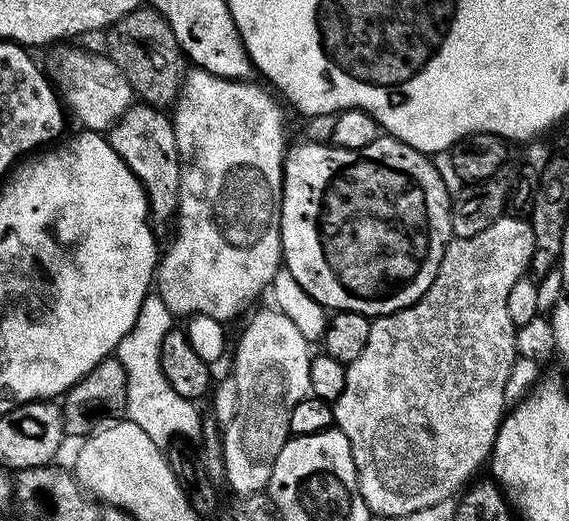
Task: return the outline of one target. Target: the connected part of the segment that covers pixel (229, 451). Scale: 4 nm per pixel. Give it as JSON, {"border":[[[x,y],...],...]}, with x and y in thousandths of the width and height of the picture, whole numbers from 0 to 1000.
{"border":[[[475,595],[452,599],[420,643],[409,712],[409,726],[417,731],[417,800],[397,812],[388,827],[395,927],[420,954],[467,937],[487,869],[494,869],[506,843],[513,841],[508,800],[515,783],[522,770],[547,758],[543,701],[548,660],[499,597]]]}

